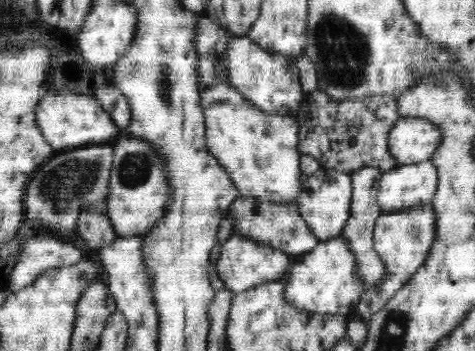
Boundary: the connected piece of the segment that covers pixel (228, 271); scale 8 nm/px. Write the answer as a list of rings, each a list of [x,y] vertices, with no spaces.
[[[233,234],[222,245],[220,257],[216,262],[216,270],[225,288],[235,294],[259,287],[259,284],[277,282],[289,272],[289,256],[283,251],[273,249],[271,245],[257,243],[249,237]]]

